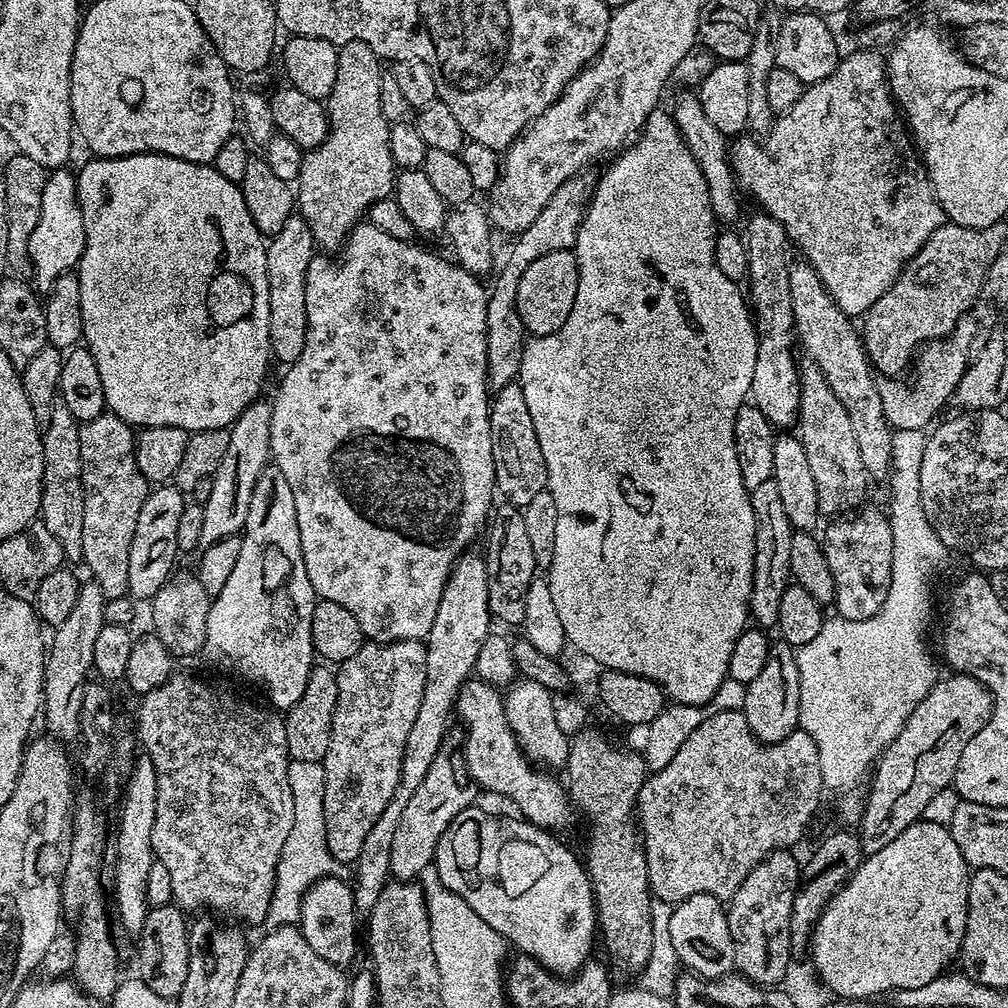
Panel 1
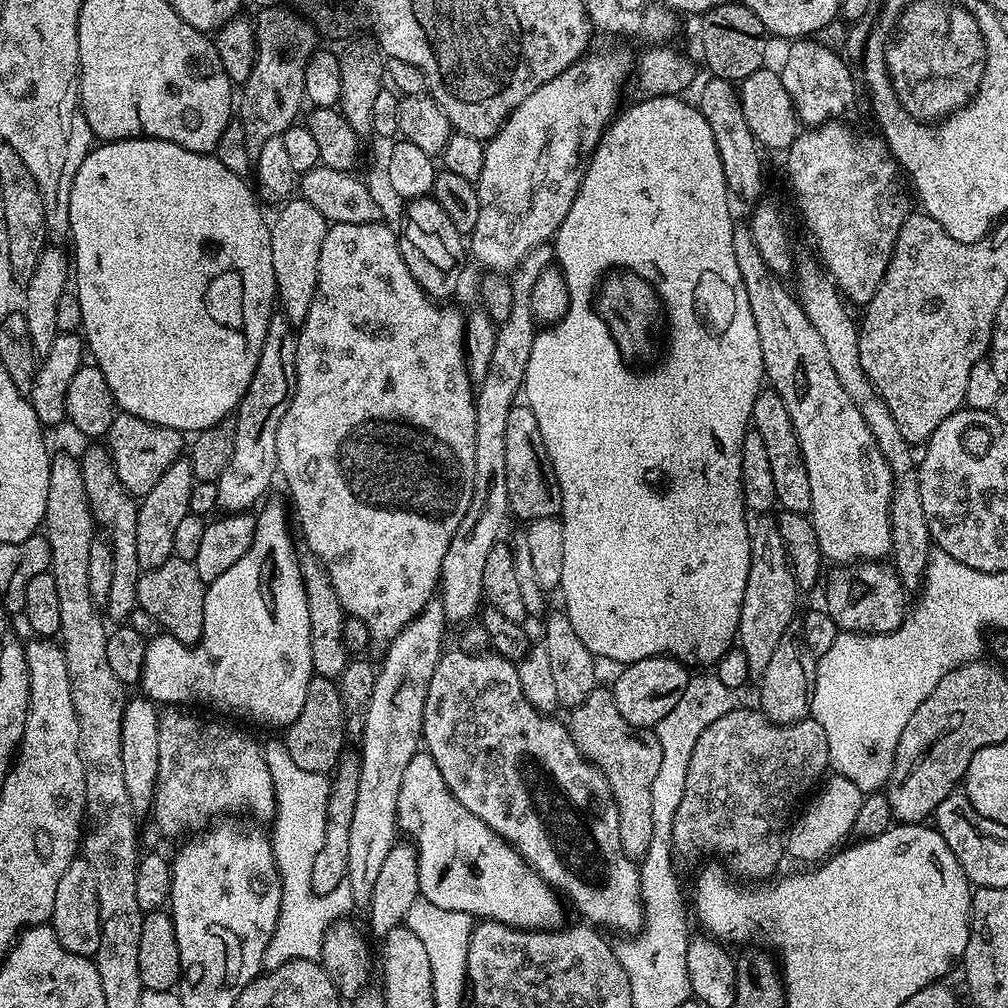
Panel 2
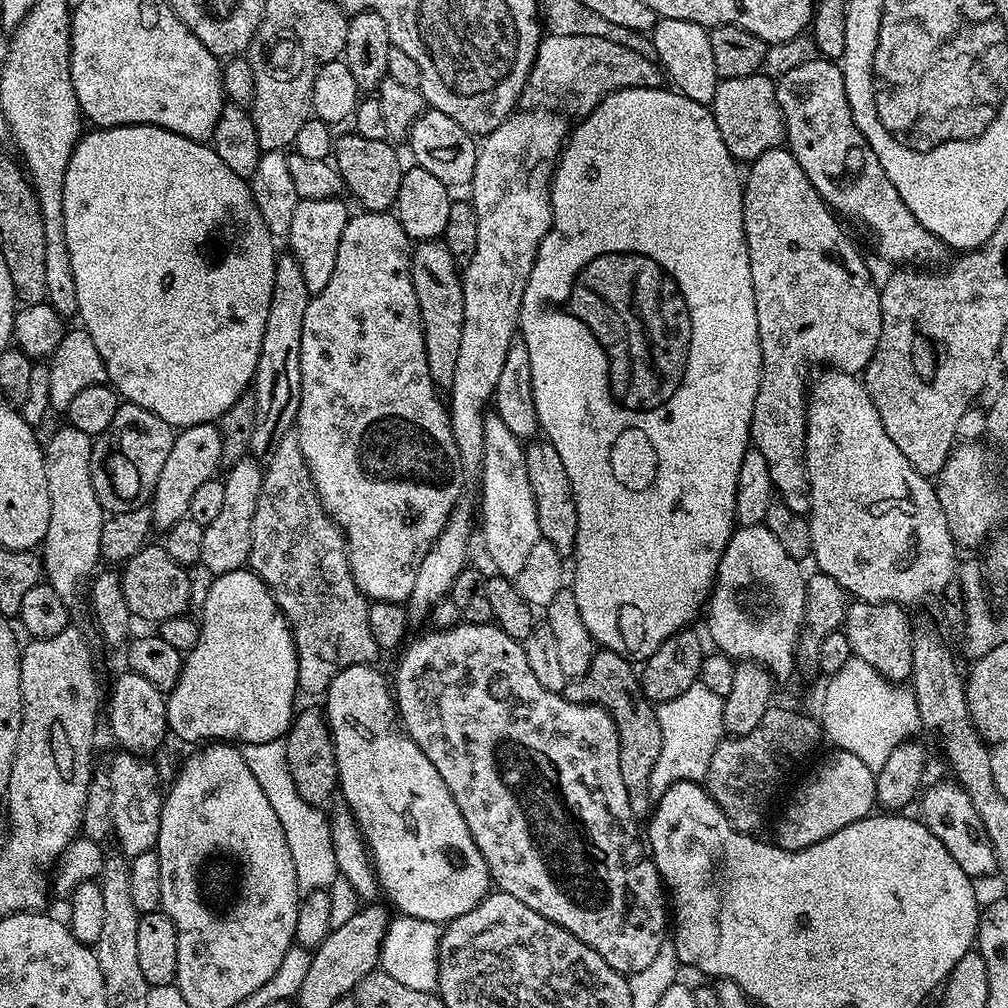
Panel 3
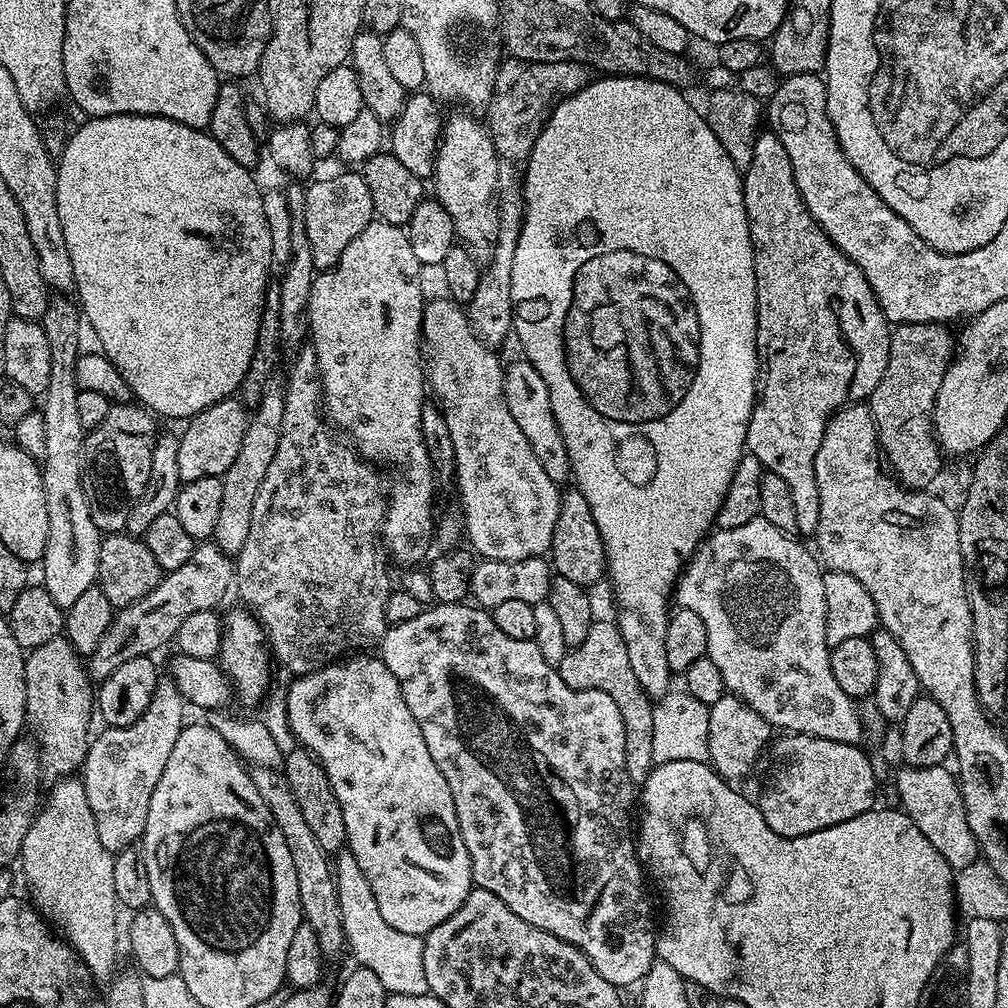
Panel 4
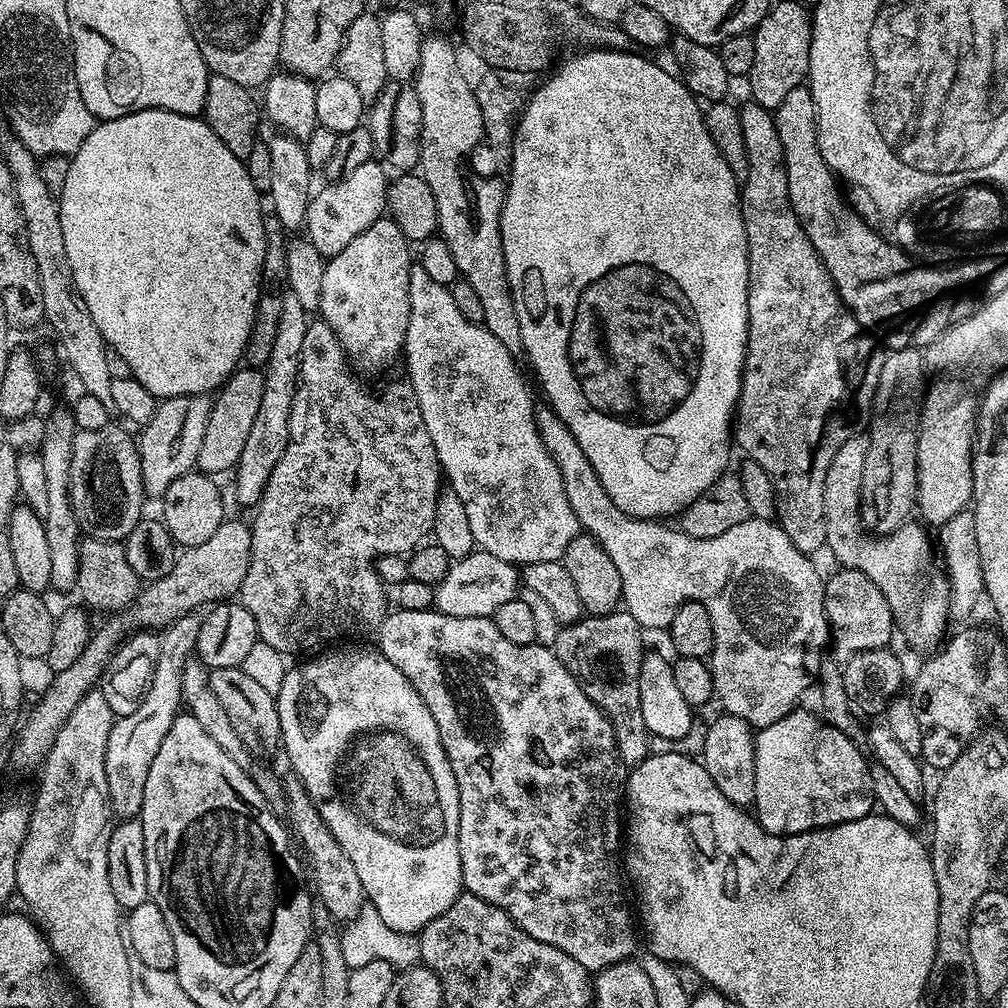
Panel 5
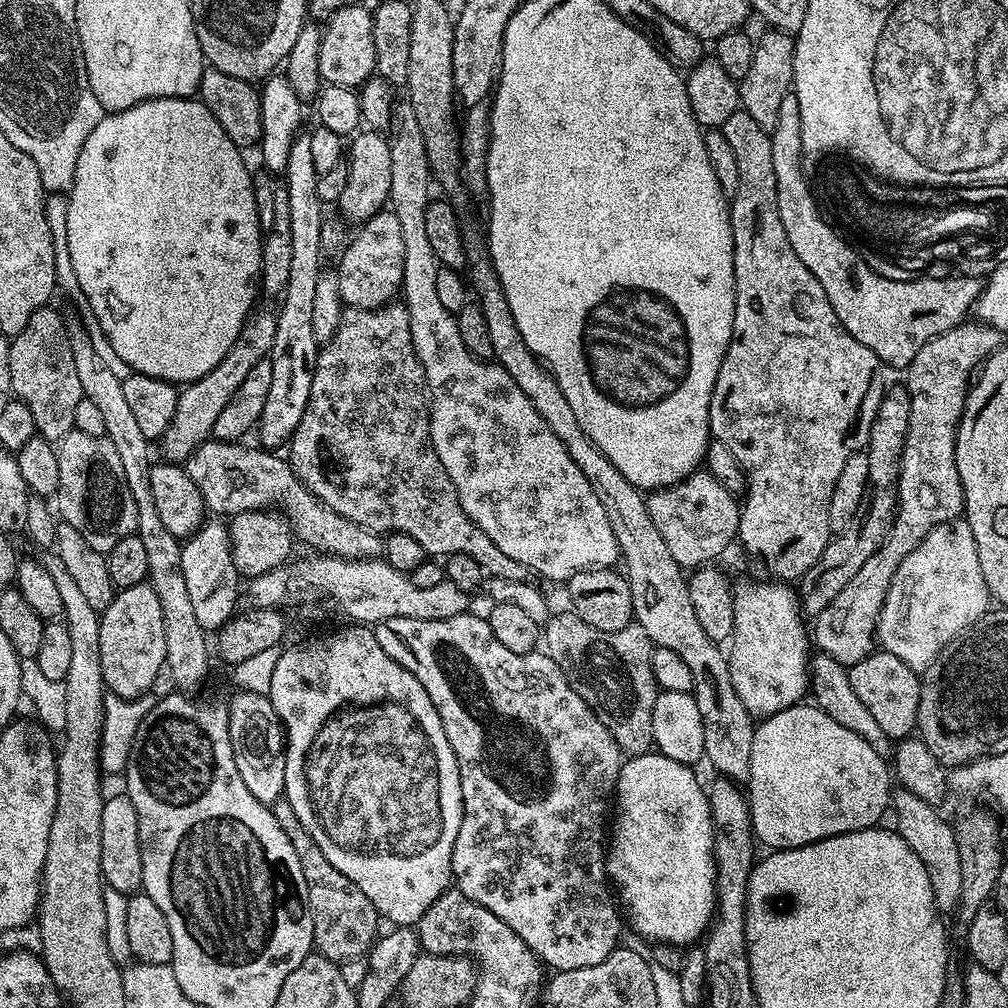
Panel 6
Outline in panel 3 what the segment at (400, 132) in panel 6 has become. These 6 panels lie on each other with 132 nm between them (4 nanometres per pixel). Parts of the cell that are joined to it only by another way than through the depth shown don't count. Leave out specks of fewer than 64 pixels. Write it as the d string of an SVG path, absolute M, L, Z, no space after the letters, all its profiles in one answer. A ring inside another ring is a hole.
M495 414L484 417L484 453L480 459L478 477L480 476L480 504L478 500L478 532L484 535L484 552L492 559L497 573L515 578L518 570L526 566L530 550L541 540L538 530L538 510L534 506L534 490L530 490L530 478L526 474L525 445L510 434L506 422Z

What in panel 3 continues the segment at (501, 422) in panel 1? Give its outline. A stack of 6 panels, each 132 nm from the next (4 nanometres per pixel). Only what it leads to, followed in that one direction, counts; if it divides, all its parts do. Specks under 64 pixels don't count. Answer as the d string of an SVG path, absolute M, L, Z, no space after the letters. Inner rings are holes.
M536 438L525 447L526 474L530 478L530 490L534 490L534 506L538 510L538 530L540 538L550 542L562 558L568 558L576 551L576 534L578 532L578 512L572 493L570 478L558 458L558 450L546 438Z

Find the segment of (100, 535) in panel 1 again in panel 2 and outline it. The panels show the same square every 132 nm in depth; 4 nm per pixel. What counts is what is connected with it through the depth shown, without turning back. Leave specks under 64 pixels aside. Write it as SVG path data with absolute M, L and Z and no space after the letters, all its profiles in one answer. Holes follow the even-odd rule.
M100 442L93 443L92 446L93 448L85 450L84 456L79 457L82 482L86 486L86 498L93 520L103 531L104 528L108 531L106 539L112 546L112 557L114 558L114 579L110 581L110 594L106 594L106 602L102 608L109 621L124 622L138 607L136 587L142 571L138 562L138 514L136 513L138 500L137 497L128 493L126 486L122 486L107 447Z

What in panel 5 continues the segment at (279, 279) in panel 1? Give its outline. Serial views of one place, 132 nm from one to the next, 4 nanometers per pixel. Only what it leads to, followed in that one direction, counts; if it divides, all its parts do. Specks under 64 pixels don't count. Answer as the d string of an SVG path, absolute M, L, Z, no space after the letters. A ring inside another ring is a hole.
M373 158L362 162L346 178L325 183L325 188L315 193L306 210L306 239L312 243L314 250L325 258L337 256L366 226L374 226L376 220L385 215L388 206L388 185L390 176L385 165Z

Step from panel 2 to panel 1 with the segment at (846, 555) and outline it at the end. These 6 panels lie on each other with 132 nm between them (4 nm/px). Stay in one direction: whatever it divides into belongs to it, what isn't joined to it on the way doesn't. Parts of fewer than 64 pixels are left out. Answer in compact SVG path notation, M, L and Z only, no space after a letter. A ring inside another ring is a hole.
M696 94L680 96L676 100L676 109L671 109L670 115L676 121L680 136L686 142L690 154L694 154L694 162L702 170L710 190L710 206L717 221L724 226L732 226L740 216L740 199L742 193L737 185L736 176L732 173L730 163L730 140L722 130L718 130L703 113L702 106ZM815 366L801 371L800 386L798 435L802 446L806 446L806 459L814 473L820 511L828 518L855 513L865 503L870 477L862 466L862 454L858 454L858 438L854 438L854 429L850 427L850 414L846 414L842 402L838 402L834 390L830 390L826 378L822 378Z

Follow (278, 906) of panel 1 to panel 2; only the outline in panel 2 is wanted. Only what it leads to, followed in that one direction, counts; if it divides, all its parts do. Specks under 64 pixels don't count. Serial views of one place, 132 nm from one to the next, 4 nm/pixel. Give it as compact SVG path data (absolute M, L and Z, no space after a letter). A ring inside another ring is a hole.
M276 738L264 744L264 758L270 772L271 781L274 782L276 813L272 819L270 839L274 850L275 864L278 866L279 878L282 882L282 899L279 903L278 922L275 924L274 934L267 943L263 954L263 969L272 971L278 966L292 960L316 960L320 957L325 930L335 921L336 904L338 900L314 900L315 890L310 882L313 873L314 861L325 842L326 806L329 802L331 781L325 773L305 770L298 766L290 756L283 739Z

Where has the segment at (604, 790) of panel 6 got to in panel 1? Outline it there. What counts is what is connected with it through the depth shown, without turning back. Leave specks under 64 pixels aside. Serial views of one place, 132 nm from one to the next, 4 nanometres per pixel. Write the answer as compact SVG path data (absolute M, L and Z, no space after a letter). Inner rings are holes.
M479 678L469 679L462 686L454 712L458 720L460 716L465 730L468 731L468 773L483 791L485 788L488 792L497 792L498 795L512 800L513 806L520 811L517 813L523 819L553 834L564 834L575 822L576 816L578 820L578 812L572 797L568 795L567 787L561 781L559 784L554 777L547 776L552 774L537 767L521 750L516 735L510 730L510 722L506 720L501 689L492 688Z

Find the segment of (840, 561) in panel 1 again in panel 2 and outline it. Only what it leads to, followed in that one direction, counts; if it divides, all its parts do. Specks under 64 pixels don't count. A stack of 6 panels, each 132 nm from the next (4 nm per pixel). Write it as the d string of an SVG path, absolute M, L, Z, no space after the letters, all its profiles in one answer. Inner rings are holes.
M861 560L836 566L831 570L833 572L827 573L826 583L823 585L823 607L830 618L834 618L837 629L845 632L880 633L893 631L903 623L906 615L906 589L896 575L895 567L884 562Z

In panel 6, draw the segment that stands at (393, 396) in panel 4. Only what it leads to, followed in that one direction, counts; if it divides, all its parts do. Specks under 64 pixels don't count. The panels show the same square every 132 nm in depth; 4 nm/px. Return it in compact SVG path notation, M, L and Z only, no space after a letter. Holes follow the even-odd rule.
M390 210L375 212L371 218L359 225L360 233L339 253L340 268L335 269L338 278L338 290L342 294L345 305L350 308L381 308L384 304L393 303L402 288L402 226L398 226L398 218Z

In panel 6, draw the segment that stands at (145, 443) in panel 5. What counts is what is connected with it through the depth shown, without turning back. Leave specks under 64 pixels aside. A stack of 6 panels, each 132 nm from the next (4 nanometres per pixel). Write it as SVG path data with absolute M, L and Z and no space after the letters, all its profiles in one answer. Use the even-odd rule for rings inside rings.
M253 311L244 323L244 328L239 332L238 338L235 339L234 345L230 346L229 353L222 358L221 362L218 362L218 366L214 367L210 374L204 375L192 384L185 385L179 391L174 418L160 439L165 461L183 463L201 443L209 439L215 419L222 414L223 407L230 402L237 388L242 386L242 381L247 374L250 374L251 367L271 353L275 329L275 311Z

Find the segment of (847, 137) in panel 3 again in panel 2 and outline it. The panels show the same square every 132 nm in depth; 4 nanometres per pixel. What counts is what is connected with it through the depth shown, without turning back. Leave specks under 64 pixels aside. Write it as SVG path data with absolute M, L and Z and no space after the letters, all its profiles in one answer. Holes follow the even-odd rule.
M801 38L787 45L784 65L778 71L786 94L796 107L796 119L804 126L819 126L830 120L843 117L843 112L852 108L856 100L856 84L852 81L852 72L841 53L826 50L815 38Z

